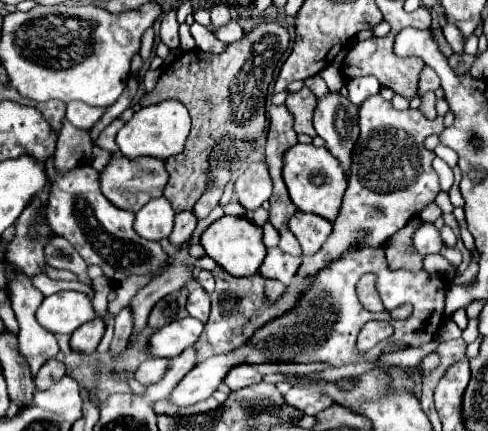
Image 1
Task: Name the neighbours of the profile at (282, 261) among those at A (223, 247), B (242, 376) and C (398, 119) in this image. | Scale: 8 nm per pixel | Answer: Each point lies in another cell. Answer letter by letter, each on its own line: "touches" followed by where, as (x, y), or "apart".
A: touches (262, 261)
B: apart
C: touches (299, 266)

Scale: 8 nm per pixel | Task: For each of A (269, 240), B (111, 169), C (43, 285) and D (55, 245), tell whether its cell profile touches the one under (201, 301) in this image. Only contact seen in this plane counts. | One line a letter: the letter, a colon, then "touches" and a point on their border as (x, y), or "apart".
A: apart
B: apart
C: apart
D: apart

